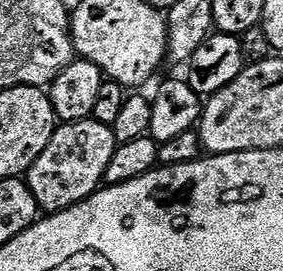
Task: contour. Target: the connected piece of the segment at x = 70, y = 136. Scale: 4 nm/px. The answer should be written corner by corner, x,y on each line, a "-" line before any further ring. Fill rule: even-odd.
94,117
82,122
65,122
56,125
51,138
46,139
47,147
31,165
25,175
27,186
35,198
38,209
43,212
67,210
76,206
104,185
107,169
116,151
114,129

